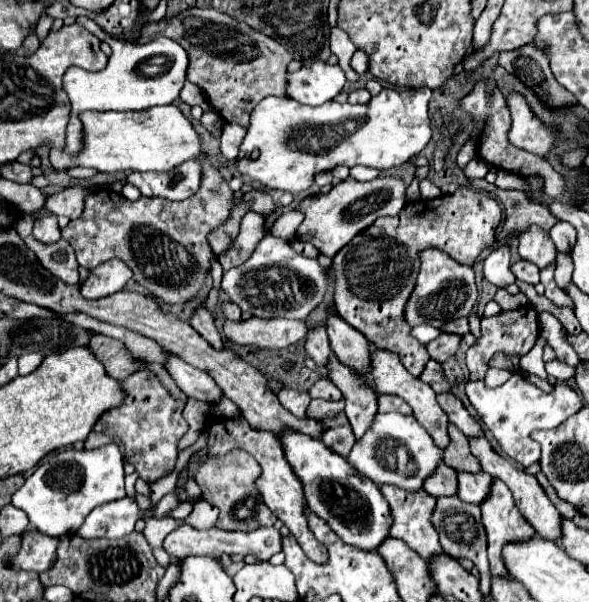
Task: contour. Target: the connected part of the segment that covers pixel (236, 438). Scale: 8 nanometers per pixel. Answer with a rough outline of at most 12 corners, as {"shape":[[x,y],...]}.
{"shape":[[244,415],[212,421],[208,457],[244,449],[262,467],[256,489],[306,557],[324,563],[302,513],[304,493],[274,433]]}

